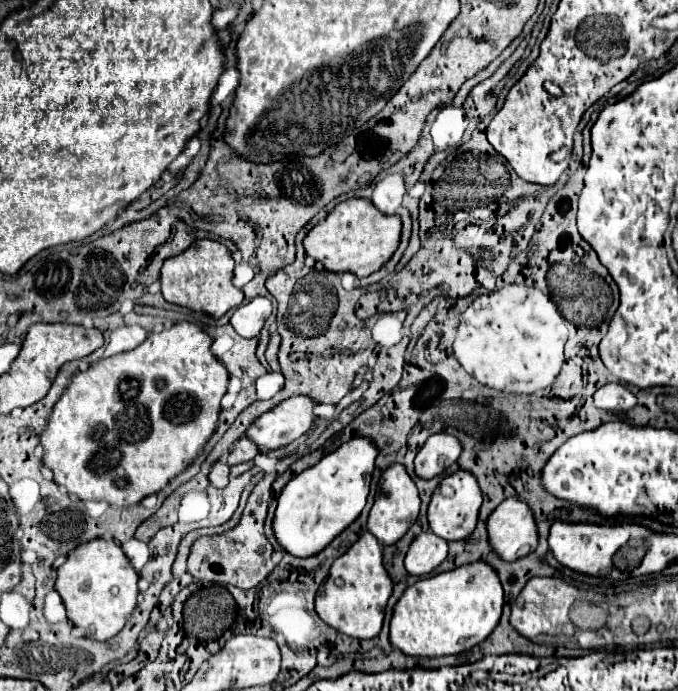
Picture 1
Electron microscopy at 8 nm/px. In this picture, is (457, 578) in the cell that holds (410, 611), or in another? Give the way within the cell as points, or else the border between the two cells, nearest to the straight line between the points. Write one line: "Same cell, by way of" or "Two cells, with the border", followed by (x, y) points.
Same cell, by way of (435, 598)

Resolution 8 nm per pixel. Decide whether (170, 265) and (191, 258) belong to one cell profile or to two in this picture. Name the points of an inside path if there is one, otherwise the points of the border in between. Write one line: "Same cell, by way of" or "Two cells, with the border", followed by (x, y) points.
Same cell, by way of (180, 263)

